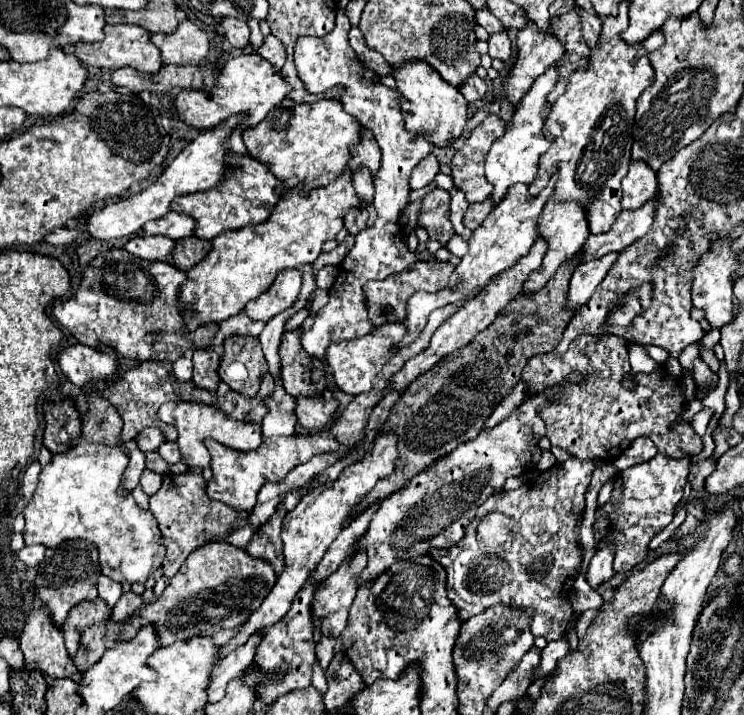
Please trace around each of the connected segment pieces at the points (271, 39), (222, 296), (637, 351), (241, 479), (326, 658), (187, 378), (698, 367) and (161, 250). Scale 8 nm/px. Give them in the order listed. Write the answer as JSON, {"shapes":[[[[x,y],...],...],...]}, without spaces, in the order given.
{"shapes":[[[[273,34],[265,36],[265,42],[263,42],[263,46],[257,50],[257,54],[261,54],[265,60],[269,60],[271,64],[275,64],[277,70],[283,68],[285,58],[287,58],[287,54],[285,54],[285,46],[281,46],[279,38],[275,38]]],[[[343,172],[335,182],[305,192],[303,184],[297,184],[293,190],[287,190],[277,206],[273,208],[267,222],[249,226],[237,232],[223,232],[213,240],[213,250],[201,260],[197,266],[187,270],[187,282],[181,286],[181,304],[179,308],[187,312],[185,316],[185,330],[195,330],[201,322],[223,322],[235,314],[239,314],[245,304],[253,298],[257,298],[261,292],[265,292],[279,270],[285,268],[301,268],[305,264],[313,264],[317,256],[321,254],[321,246],[327,240],[335,240],[339,230],[343,228],[343,218],[349,210],[357,208],[361,210],[361,198],[355,194],[353,188],[353,172]]],[[[639,346],[635,348],[629,348],[629,358],[631,358],[631,366],[635,372],[653,372],[653,370],[659,370],[661,364],[655,364],[649,356],[645,356],[647,352]]],[[[323,430],[315,434],[297,434],[289,438],[265,438],[263,444],[253,452],[239,452],[215,440],[207,440],[205,446],[211,454],[213,470],[213,480],[207,484],[209,498],[223,502],[235,508],[237,512],[251,512],[257,504],[257,494],[261,486],[267,482],[281,482],[287,476],[287,472],[299,464],[297,456],[303,456],[303,446],[337,446],[337,440],[327,430]]],[[[323,636],[321,642],[317,642],[317,648],[315,648],[315,654],[323,666],[323,670],[329,666],[329,662],[333,660],[333,646],[335,646],[335,638],[329,638],[329,636]]],[[[187,352],[181,358],[177,358],[173,362],[173,374],[177,378],[177,382],[191,382],[191,372],[193,372],[193,362],[191,362],[191,354]]],[[[701,358],[694,362],[693,378],[695,378],[695,384],[697,384],[699,392],[703,392],[703,396],[707,396],[719,382],[719,374],[713,374]]],[[[139,234],[131,238],[123,248],[143,260],[171,260],[171,254],[175,250],[175,240],[167,236],[149,236],[149,234]]]]}

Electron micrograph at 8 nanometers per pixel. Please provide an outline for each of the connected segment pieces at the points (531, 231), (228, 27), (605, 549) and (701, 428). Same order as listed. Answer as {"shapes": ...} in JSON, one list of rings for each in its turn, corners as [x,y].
{"shapes":[[[[557,174],[551,178],[551,184],[537,196],[529,196],[529,184],[513,184],[507,190],[505,198],[495,206],[495,210],[485,218],[485,222],[473,232],[473,236],[469,240],[469,252],[461,258],[461,264],[451,274],[449,286],[445,290],[439,290],[433,294],[431,292],[417,292],[409,298],[407,334],[401,340],[399,348],[409,346],[419,336],[419,332],[427,324],[427,316],[431,310],[447,306],[447,304],[455,304],[461,300],[463,302],[471,300],[493,276],[497,276],[503,270],[507,270],[509,266],[513,266],[515,260],[519,260],[521,256],[525,256],[531,250],[533,242],[537,240],[537,218],[541,216],[541,210],[545,208],[555,182],[557,182]]],[[[223,18],[219,26],[221,26],[223,34],[227,36],[227,40],[229,40],[233,46],[243,48],[243,46],[249,42],[249,34],[251,34],[251,30],[249,30],[247,22],[237,20],[237,18]]],[[[601,546],[597,550],[597,554],[593,556],[589,570],[587,570],[587,580],[591,584],[591,588],[597,588],[599,584],[607,582],[609,578],[613,578],[615,570],[613,570],[613,546]]],[[[704,407],[698,412],[691,421],[691,425],[695,430],[696,434],[702,437],[708,428],[709,422],[714,416],[714,410],[712,408]]]]}

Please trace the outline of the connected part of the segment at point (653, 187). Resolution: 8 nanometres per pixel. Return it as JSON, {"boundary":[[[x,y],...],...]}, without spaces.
{"boundary":[[[633,162],[629,164],[629,172],[623,178],[623,210],[633,210],[643,206],[647,200],[657,196],[657,172],[651,166],[645,166],[645,162]]]}

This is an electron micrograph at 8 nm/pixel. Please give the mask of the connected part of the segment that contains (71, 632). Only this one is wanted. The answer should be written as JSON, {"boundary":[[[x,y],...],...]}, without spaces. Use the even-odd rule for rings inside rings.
{"boundary":[[[97,598],[95,602],[81,602],[79,606],[75,606],[63,624],[63,636],[69,656],[73,658],[73,654],[77,652],[81,644],[81,630],[85,630],[85,626],[99,626],[101,622],[109,620],[111,608],[101,598]]]}

